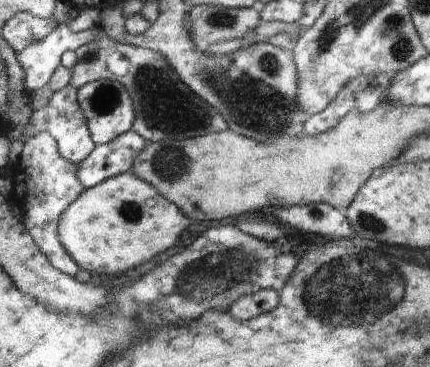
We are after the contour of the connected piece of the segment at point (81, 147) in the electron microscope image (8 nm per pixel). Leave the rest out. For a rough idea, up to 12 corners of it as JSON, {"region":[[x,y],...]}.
{"region":[[70,84],[33,110],[18,136],[44,132],[82,163],[97,146]]}

